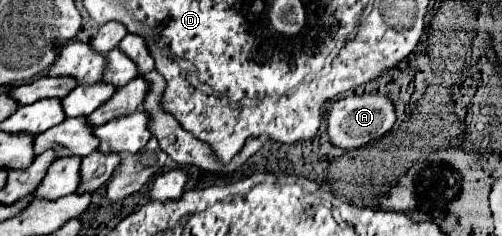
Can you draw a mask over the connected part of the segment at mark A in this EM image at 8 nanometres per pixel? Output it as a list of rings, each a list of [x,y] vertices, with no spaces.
[[[350,95],[338,101],[332,101],[326,109],[326,131],[330,137],[330,143],[340,149],[356,149],[366,145],[372,139],[382,137],[396,121],[392,101],[388,97],[376,97],[376,95]]]

